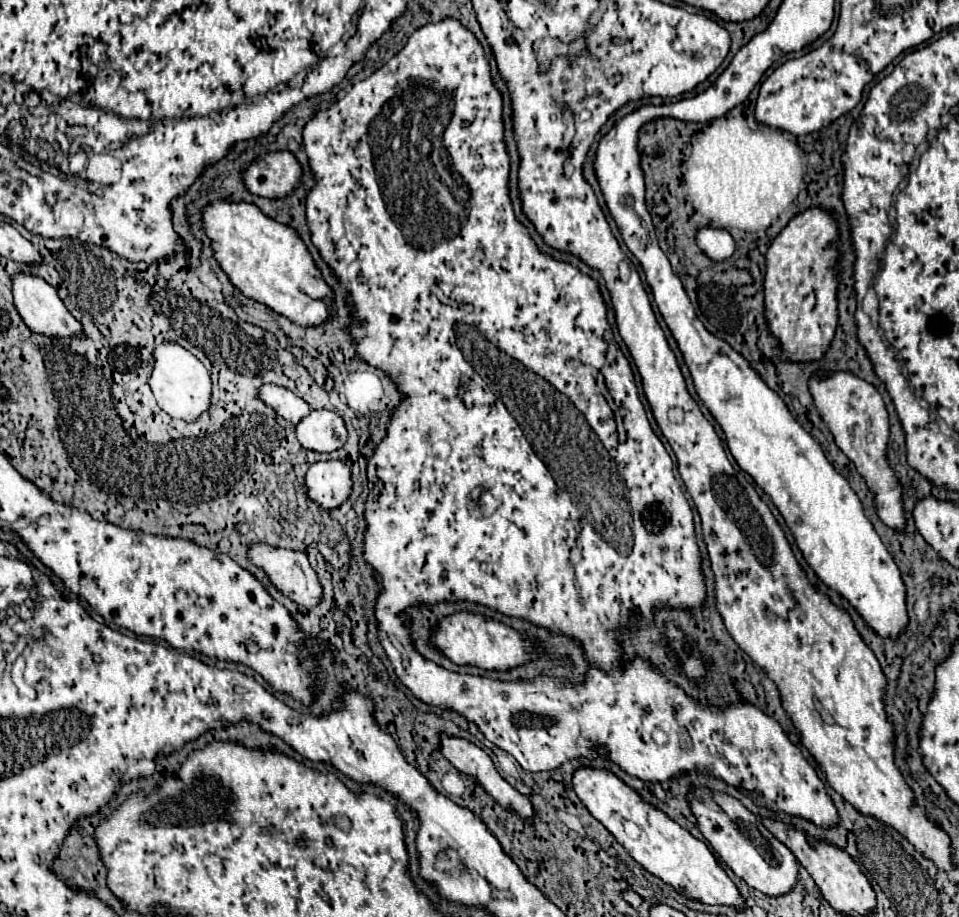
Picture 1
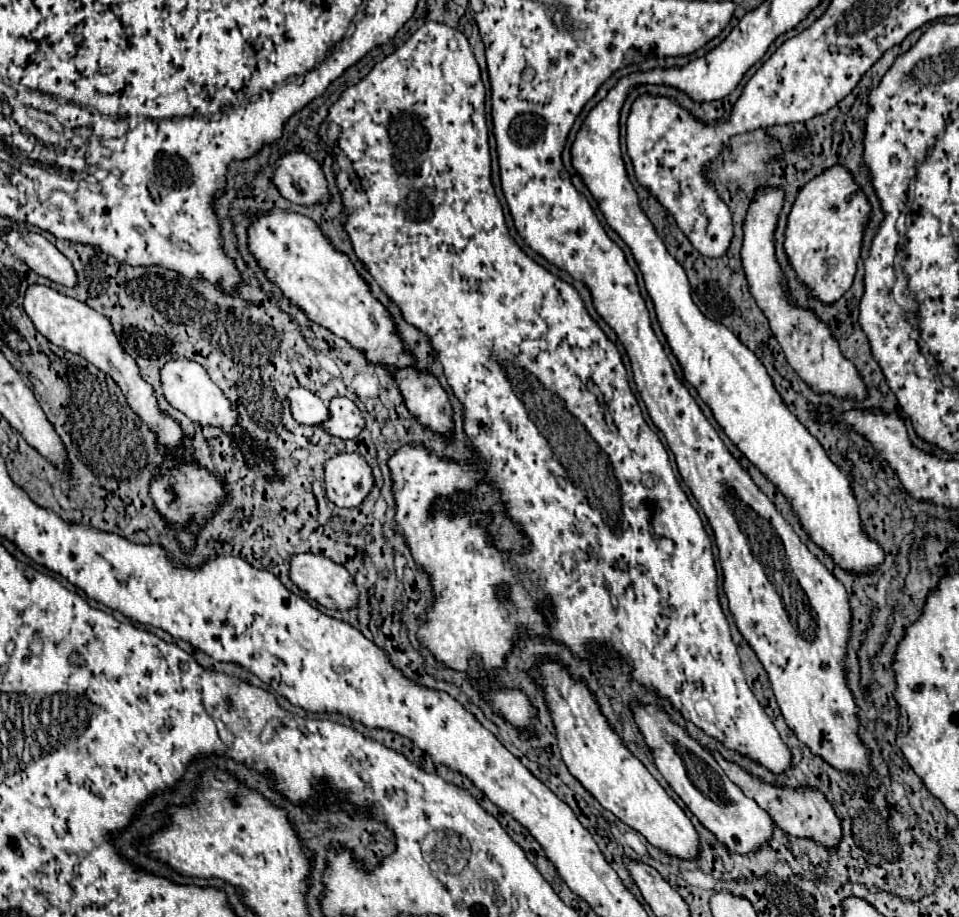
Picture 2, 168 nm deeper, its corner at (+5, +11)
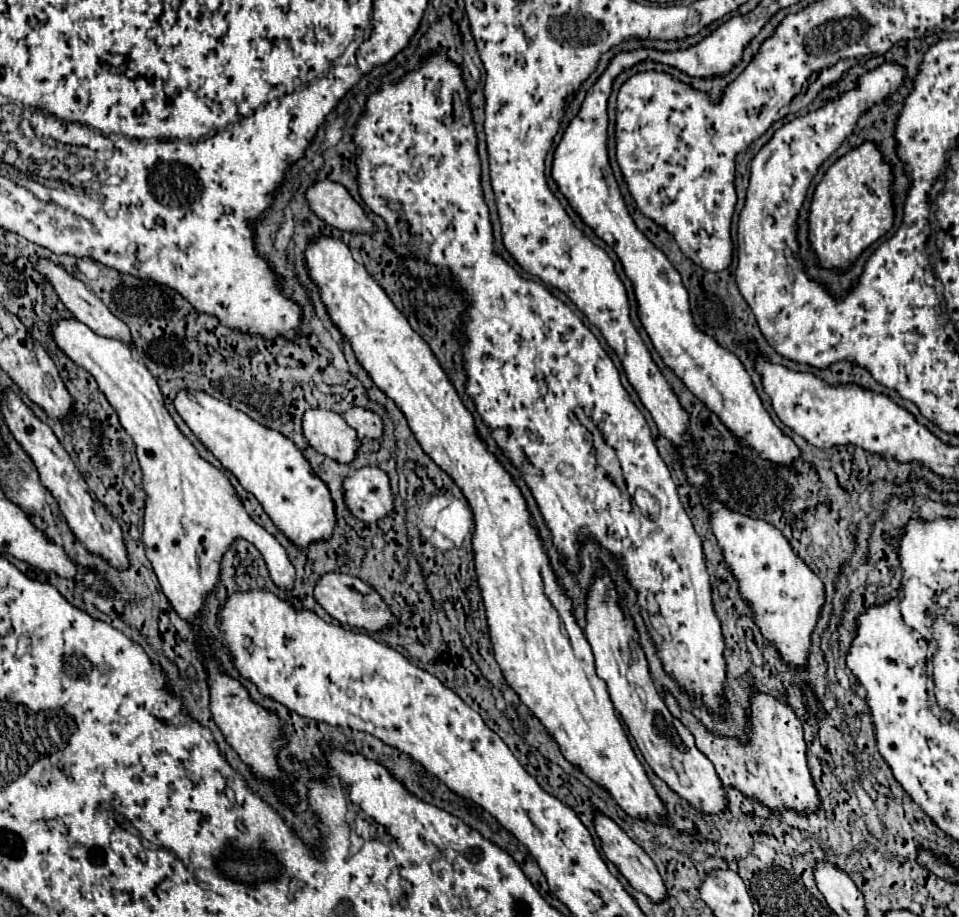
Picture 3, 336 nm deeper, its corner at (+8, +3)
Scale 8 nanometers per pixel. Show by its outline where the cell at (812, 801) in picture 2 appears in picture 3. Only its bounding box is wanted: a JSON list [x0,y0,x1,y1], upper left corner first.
[664,695,820,815]

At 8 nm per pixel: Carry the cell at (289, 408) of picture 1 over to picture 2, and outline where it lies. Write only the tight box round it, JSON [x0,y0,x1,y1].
[289,387,331,427]

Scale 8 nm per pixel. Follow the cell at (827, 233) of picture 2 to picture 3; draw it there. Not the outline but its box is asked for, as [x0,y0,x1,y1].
[808,143,894,271]

